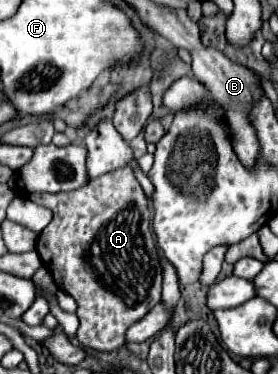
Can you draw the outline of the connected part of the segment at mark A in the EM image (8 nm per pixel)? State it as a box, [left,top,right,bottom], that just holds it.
[30,168,162,352]

